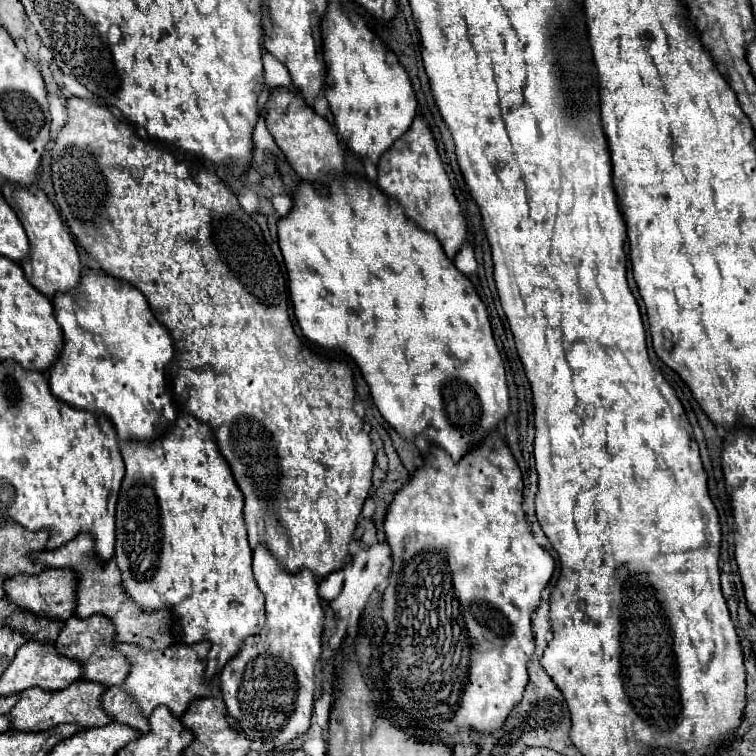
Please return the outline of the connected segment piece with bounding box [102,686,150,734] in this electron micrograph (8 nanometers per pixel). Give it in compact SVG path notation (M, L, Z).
M112 686L102 694L102 708L112 720L126 724L138 730L140 734L146 734L150 728L148 720L142 714L138 714L138 706L134 706L134 702L130 702L130 698L126 698L126 694L120 692L120 686Z

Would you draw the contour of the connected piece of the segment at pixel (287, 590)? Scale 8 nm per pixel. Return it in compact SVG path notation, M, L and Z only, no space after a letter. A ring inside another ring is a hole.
M260 546L254 552L254 578L260 592L266 598L266 624L260 634L244 642L244 650L238 652L230 664L224 666L220 674L220 692L226 702L228 714L240 724L246 738L264 740L272 750L292 744L298 736L306 734L310 728L312 706L316 696L316 662L322 654L322 630L324 630L324 610L318 596L318 582L314 574L304 570L302 574L286 574L272 554Z

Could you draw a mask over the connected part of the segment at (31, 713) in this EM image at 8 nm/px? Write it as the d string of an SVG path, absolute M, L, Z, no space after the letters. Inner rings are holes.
M74 682L62 694L42 694L42 690L26 690L26 694L18 694L16 706L10 710L10 730L16 732L42 732L50 730L58 724L78 724L84 730L94 726L106 726L110 718L98 710L98 694L102 694L102 686L90 686L90 682Z

